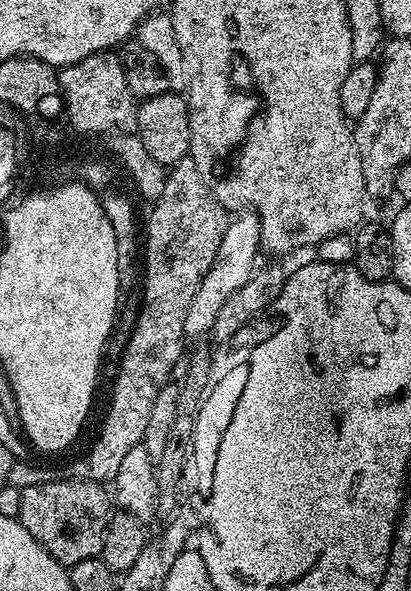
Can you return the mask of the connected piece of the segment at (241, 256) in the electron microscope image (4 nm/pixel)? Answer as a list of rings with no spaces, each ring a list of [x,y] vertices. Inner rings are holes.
[[[245,209],[240,213],[234,214],[227,225],[227,233],[223,233],[223,239],[219,241],[219,253],[215,253],[215,261],[211,265],[211,269],[207,269],[199,289],[195,289],[195,298],[192,299],[191,305],[187,309],[187,321],[185,322],[186,336],[201,335],[197,337],[205,337],[212,332],[215,321],[219,317],[219,309],[223,309],[223,304],[227,301],[227,297],[231,297],[231,293],[235,293],[235,289],[247,285],[249,278],[254,275],[255,268],[258,266],[258,264],[256,265],[257,250],[261,246],[263,246],[261,218],[257,216],[256,211]]]

